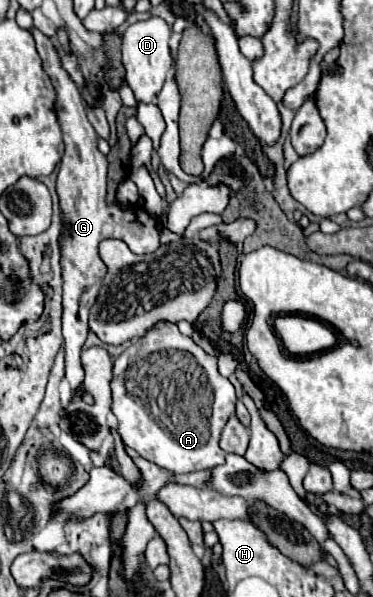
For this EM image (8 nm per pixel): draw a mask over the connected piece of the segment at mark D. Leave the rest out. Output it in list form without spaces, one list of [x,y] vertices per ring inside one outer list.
[[[148,17],[146,21],[138,21],[130,25],[122,35],[122,63],[126,67],[126,81],[134,91],[136,99],[142,103],[150,103],[156,97],[160,85],[164,85],[166,71],[174,63],[170,57],[168,39],[170,39],[170,27],[160,17]]]

